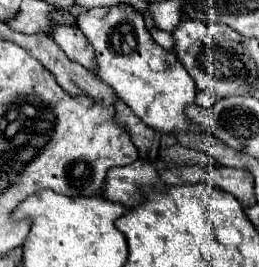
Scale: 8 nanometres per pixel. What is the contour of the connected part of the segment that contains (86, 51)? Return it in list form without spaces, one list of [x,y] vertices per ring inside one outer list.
[[[55,26],[53,38],[61,46],[61,50],[67,54],[69,60],[81,64],[83,68],[95,68],[95,52],[93,46],[87,42],[85,34],[77,26]]]

